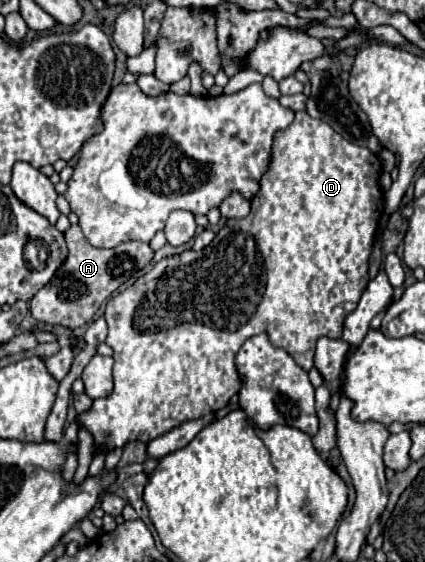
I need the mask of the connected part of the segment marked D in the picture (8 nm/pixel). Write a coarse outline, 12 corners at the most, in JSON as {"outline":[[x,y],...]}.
{"outline":[[296,112],[250,214],[108,300],[148,442],[224,408],[266,332],[298,366],[370,282],[374,152]]}

